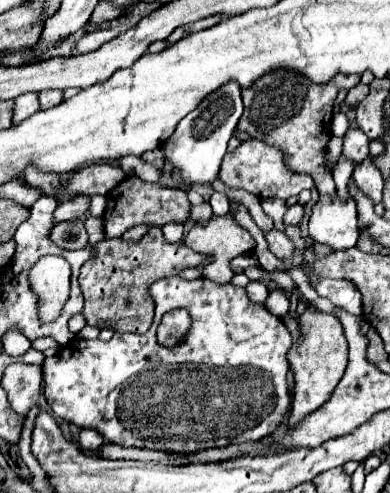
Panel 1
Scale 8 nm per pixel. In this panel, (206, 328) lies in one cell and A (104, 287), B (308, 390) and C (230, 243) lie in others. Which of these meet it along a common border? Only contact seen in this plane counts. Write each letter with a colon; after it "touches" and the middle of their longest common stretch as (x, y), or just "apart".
A: touches (154, 307)
B: touches (286, 356)
C: touches (214, 281)

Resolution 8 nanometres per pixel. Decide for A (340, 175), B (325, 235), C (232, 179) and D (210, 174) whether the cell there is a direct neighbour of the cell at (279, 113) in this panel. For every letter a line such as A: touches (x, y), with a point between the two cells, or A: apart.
A: touches (333, 180)
B: touches (328, 193)
C: touches (284, 159)
D: touches (243, 109)

